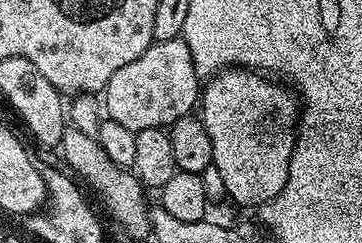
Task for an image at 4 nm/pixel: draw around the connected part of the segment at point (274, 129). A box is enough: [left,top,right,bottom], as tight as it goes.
[198,69,298,208]

